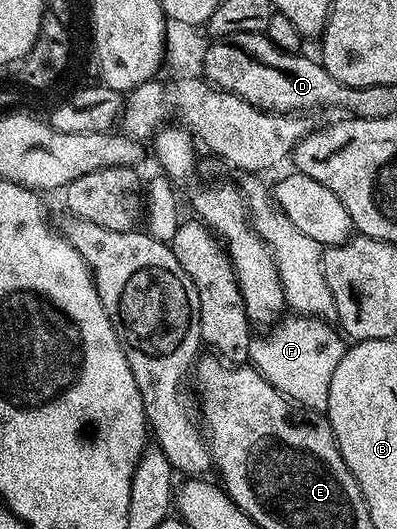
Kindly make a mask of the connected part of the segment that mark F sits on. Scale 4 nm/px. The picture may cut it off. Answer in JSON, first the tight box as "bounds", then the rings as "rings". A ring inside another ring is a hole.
{"bounds":[249,313,346,412],"rings":[[[304,313],[290,316],[290,319],[282,318],[265,333],[270,335],[250,342],[249,358],[258,373],[267,377],[267,381],[271,381],[271,385],[275,385],[275,389],[293,400],[294,404],[310,411],[324,412],[331,393],[331,373],[335,373],[339,361],[343,361],[346,340],[336,326],[328,327],[330,324],[326,320]]]}

